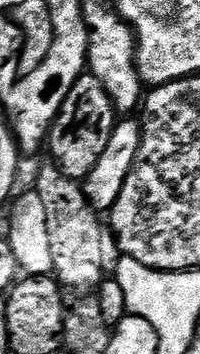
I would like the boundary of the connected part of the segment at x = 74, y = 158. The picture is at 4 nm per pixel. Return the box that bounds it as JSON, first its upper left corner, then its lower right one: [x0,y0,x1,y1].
[47,73,115,181]

